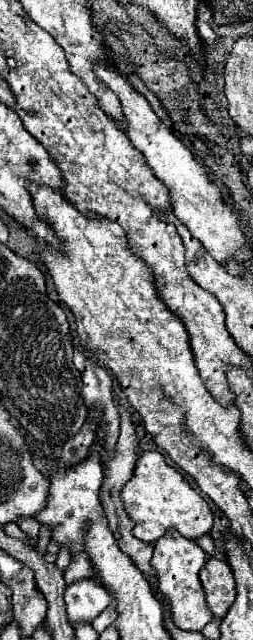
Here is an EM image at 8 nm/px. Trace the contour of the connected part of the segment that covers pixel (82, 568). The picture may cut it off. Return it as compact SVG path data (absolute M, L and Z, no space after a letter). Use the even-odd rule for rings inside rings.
M80 554L76 560L70 562L66 574L64 574L64 582L66 586L74 584L74 580L82 580L82 578L92 578L94 572L92 568L88 566L88 560L86 560L86 554Z

